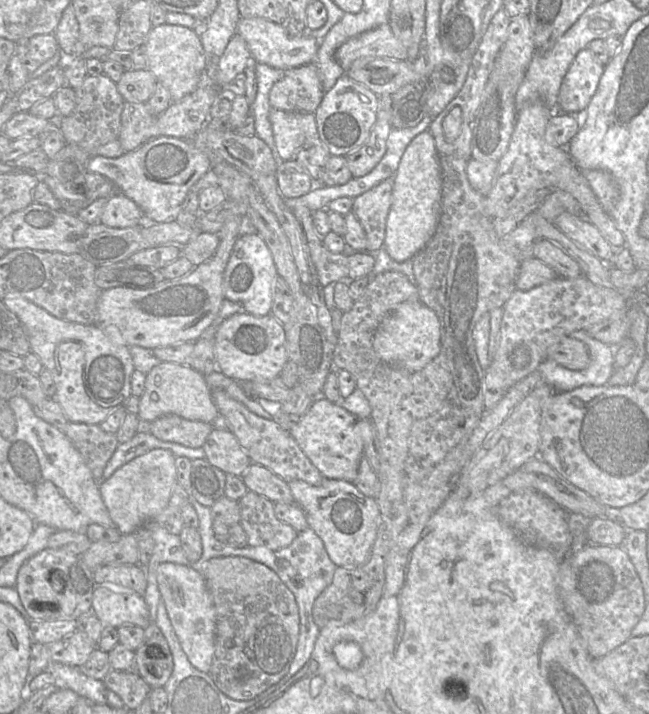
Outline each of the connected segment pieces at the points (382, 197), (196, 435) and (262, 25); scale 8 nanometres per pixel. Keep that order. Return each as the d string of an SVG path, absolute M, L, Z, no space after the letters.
M387 179L353 198L352 213L362 225L367 237L367 252L383 248L387 217L392 201L393 179Z
M164 415L147 425L141 423L139 432L149 432L163 441L202 448L214 426L214 423L189 420L177 415Z
M262 17L240 18L236 33L246 43L256 62L281 70L313 63L321 42L312 35L292 35L281 25Z

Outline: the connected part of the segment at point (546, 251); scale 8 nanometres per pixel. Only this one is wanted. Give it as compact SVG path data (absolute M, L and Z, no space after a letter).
M540 239L538 241L534 258L553 268L561 278L575 279L581 275L578 263L547 239Z

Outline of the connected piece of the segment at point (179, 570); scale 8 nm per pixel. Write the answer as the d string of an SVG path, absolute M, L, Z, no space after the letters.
M163 562L156 567L156 581L160 600L189 662L209 673L215 651L216 610L204 577L191 567Z

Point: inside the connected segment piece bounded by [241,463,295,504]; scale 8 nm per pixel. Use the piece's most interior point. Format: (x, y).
(258, 479)

